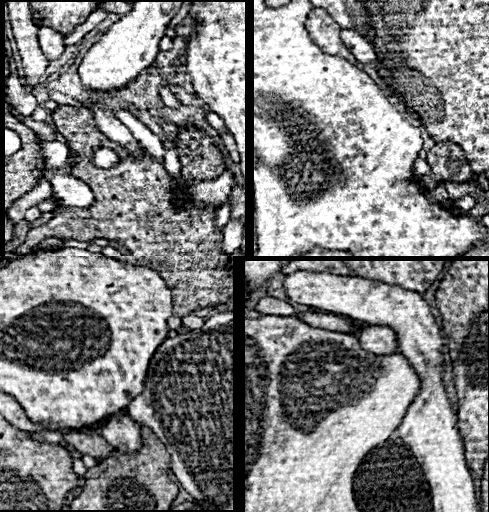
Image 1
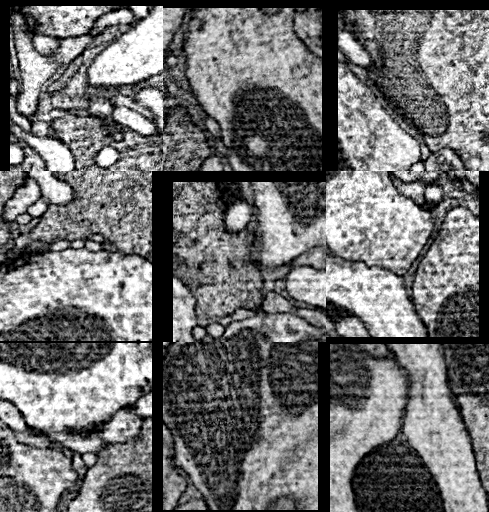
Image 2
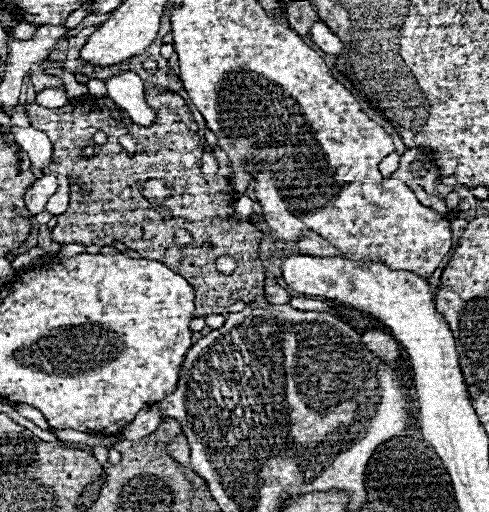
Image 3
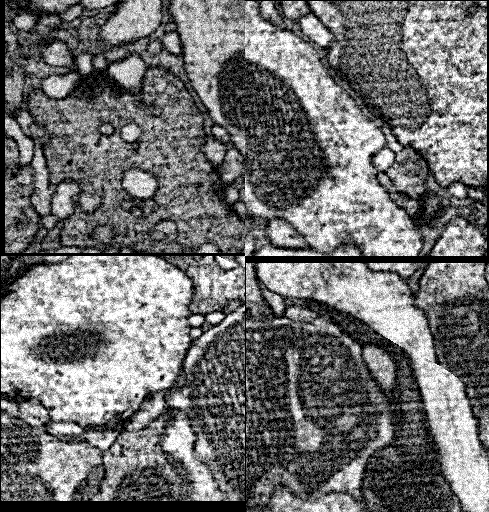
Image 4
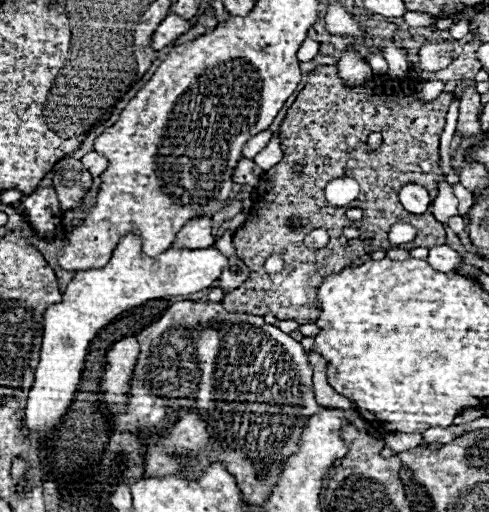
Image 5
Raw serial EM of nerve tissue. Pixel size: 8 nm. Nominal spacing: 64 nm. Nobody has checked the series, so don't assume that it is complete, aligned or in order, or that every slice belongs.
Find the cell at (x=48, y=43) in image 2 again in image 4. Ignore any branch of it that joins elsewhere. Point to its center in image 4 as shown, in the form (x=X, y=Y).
(x=25, y=22)

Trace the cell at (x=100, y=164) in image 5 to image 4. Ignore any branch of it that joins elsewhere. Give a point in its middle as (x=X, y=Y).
(x=385, y=158)

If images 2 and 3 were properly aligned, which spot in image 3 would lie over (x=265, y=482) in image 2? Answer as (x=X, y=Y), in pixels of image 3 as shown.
(x=289, y=487)

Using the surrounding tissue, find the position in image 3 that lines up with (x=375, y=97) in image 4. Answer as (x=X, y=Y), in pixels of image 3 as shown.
(x=378, y=103)

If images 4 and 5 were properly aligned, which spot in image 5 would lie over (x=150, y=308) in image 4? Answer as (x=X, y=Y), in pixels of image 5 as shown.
(x=350, y=315)

